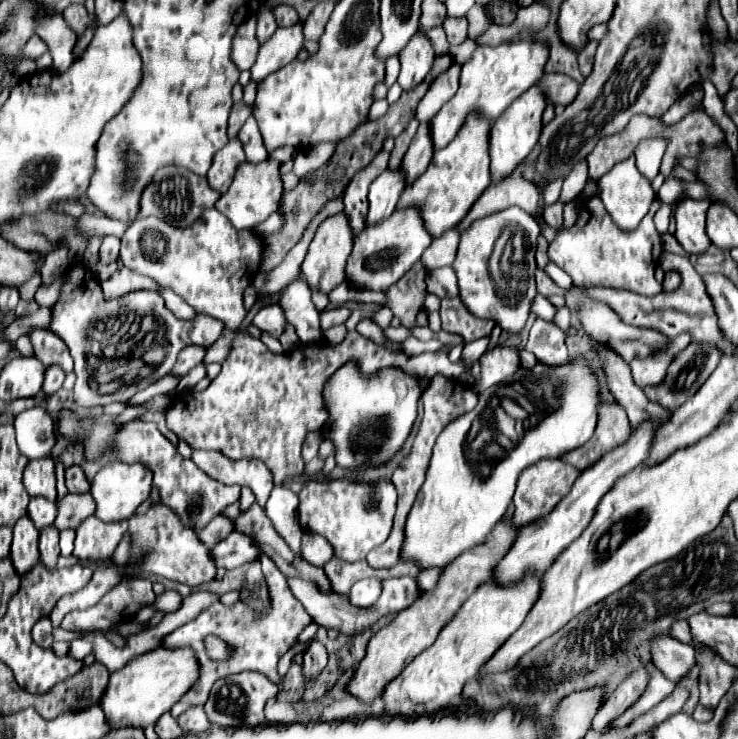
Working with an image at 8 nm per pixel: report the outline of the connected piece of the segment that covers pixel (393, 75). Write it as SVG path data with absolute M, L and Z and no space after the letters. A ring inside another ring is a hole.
M389 57L387 59L387 77L385 77L385 85L391 87L395 81L397 81L397 75L399 75L399 57Z

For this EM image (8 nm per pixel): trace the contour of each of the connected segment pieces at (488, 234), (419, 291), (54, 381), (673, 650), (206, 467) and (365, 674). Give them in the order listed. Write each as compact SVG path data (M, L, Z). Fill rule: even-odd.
M509 207L505 211L499 211L495 215L489 215L489 217L483 217L483 219L477 219L467 231L461 233L461 241L459 241L459 249L457 249L457 257L453 261L453 269L455 269L455 275L457 275L457 285L459 285L459 297L463 301L463 305L467 305L469 313L473 313L475 317L485 317L485 319L491 319L495 321L495 325L501 327L501 331L505 331L507 335L517 335L523 331L525 323L527 323L527 317L531 313L531 301L533 297L537 295L535 293L535 279L533 279L533 271L535 271L535 259L533 259L533 253L535 253L535 239L539 235L539 223L533 219L533 215L525 213L523 209L519 207ZM509 223L515 223L523 229L525 233L525 239L527 239L527 255L523 259L523 263L527 265L529 269L529 287L527 287L527 295L517 303L517 305L507 305L497 293L495 293L495 283L491 281L489 277L489 271L487 271L487 261L491 257L491 251L493 251L493 245L495 241L499 239L499 235L503 233L505 225Z
M419 261L407 271L405 277L401 277L395 285L391 285L391 289L387 289L387 299L383 305L389 307L393 317L397 317L407 329L427 325L427 309L423 307L427 295L425 275L427 269Z
M49 367L47 373L45 373L45 383L43 383L43 391L47 395L55 395L61 385L63 385L63 379L65 379L65 373L61 367Z
M669 635L655 637L651 645L655 667L673 683L689 677L695 663L695 649L691 645L683 645Z
M193 451L193 463L209 477L215 477L215 481L223 481L223 485L249 487L255 495L255 503L265 509L265 501L273 489L273 477L263 461L231 461L219 451Z
M509 517L499 521L499 525L495 525L495 529L491 531L491 537L483 545L477 545L475 549L471 549L471 553L463 553L463 557L459 557L459 561L451 561L451 565L447 565L447 569L443 569L435 589L423 593L413 605L403 609L387 627L377 631L367 645L365 659L359 663L355 675L349 683L349 693L353 697L357 697L359 701L371 705L373 699L377 695L381 695L385 685L389 681L393 681L413 661L415 655L425 651L437 639L439 631L451 621L451 617L455 617L455 613L459 611L463 601L467 601L467 597L479 585L489 581L495 565L501 561L501 557L507 555L507 549L511 549L511 545L515 543L517 531L519 529L515 529L515 525L511 525Z

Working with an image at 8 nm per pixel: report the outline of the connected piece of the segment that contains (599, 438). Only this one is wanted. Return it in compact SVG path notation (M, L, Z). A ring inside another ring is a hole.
M601 403L599 425L591 441L587 441L587 445L581 445L579 449L573 449L571 453L565 453L563 461L567 461L569 465L575 465L579 471L585 471L593 463L597 463L605 453L625 443L631 431L633 429L629 425L629 419L617 403Z

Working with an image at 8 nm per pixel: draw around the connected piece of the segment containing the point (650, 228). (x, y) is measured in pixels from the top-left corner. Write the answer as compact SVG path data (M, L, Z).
M589 197L579 211L579 221L575 227L559 231L553 243L549 243L549 261L559 265L571 279L573 285L609 285L613 289L627 289L639 295L661 293L661 283L655 281L653 273L663 253L661 237L653 225L653 215L659 209L659 199L653 203L651 211L645 215L643 223L633 231L619 229L611 215L605 211L599 197Z

